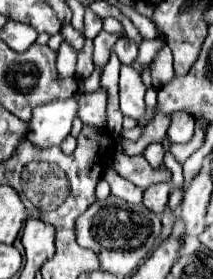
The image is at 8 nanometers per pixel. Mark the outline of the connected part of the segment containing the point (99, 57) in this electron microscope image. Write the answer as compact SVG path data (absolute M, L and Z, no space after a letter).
M101 30L95 38L93 38L93 46L95 46L95 52L93 52L93 60L95 64L99 66L105 66L107 62L107 56L111 52L111 46L117 42L117 36L111 36L109 32Z

